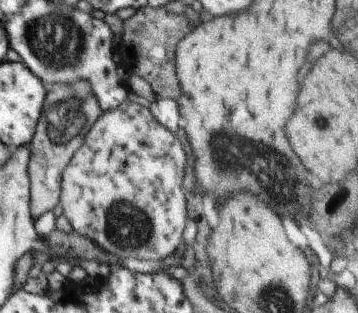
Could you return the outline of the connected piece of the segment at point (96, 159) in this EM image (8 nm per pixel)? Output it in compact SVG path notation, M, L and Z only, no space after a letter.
M125 100L118 108L104 111L85 134L83 145L73 154L61 180L60 203L72 229L118 258L163 260L181 247L186 226L187 203L181 189L185 151L177 136L163 127L150 108Z

